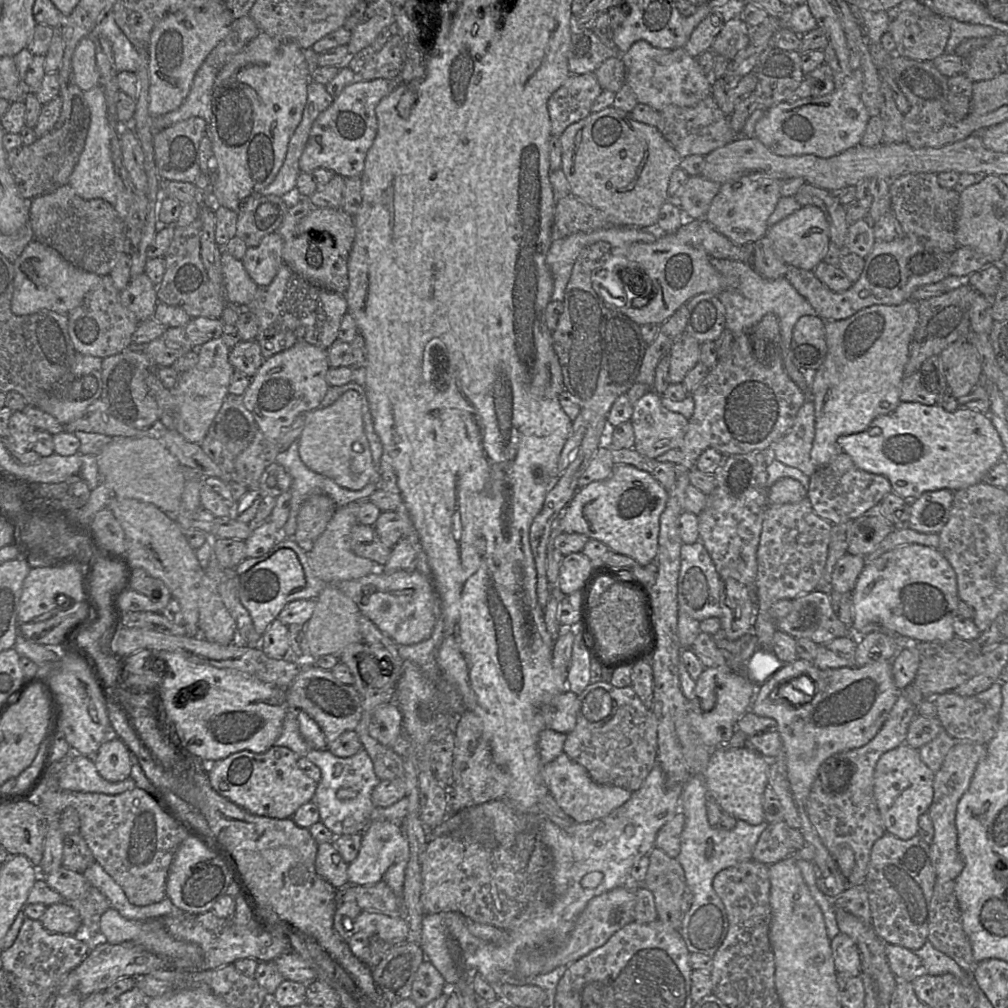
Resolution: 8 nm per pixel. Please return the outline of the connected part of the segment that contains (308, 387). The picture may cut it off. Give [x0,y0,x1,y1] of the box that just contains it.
[242,340,329,442]

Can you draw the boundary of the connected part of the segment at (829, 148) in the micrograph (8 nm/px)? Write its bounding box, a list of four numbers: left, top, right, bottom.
[755,67,870,158]

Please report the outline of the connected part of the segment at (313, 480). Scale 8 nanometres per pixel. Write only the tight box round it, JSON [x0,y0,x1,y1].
[276,438,378,542]

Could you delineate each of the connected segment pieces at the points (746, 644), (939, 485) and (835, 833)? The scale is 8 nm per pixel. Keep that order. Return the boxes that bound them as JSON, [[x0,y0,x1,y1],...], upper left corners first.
[[713,631,761,675],[837,401,1005,502],[805,685,923,887]]

